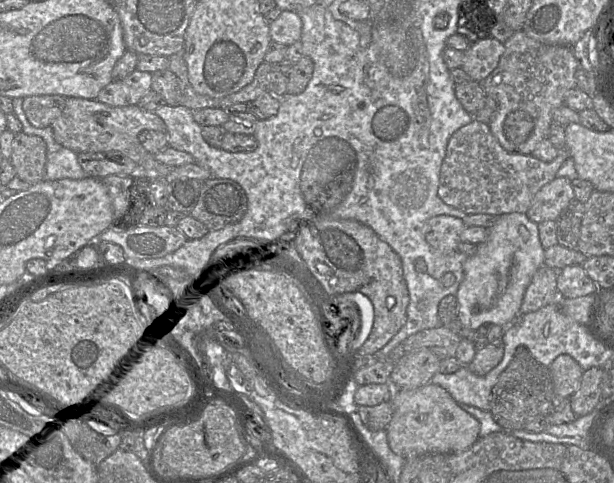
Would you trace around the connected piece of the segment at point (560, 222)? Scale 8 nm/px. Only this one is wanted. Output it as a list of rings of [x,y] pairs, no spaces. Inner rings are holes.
[[[573,199],[556,220],[556,235],[559,245],[577,249],[584,204]]]

